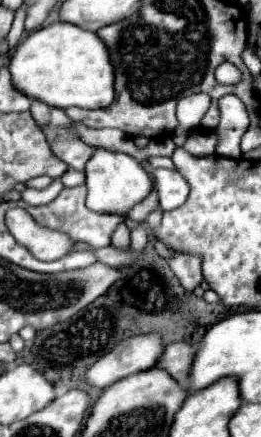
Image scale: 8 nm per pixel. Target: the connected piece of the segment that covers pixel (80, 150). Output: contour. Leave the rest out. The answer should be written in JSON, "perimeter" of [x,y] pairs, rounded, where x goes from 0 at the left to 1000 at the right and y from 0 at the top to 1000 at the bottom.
{"perimeter":[[[123,227],[115,259],[138,272],[138,281],[169,295],[176,323],[192,327],[207,355],[261,373],[261,382],[322,391],[330,368],[345,364],[360,341],[314,327],[314,318],[299,318],[291,300],[276,295],[276,277],[245,259],[245,249],[176,245],[176,236],[146,236],[146,227]]]}

